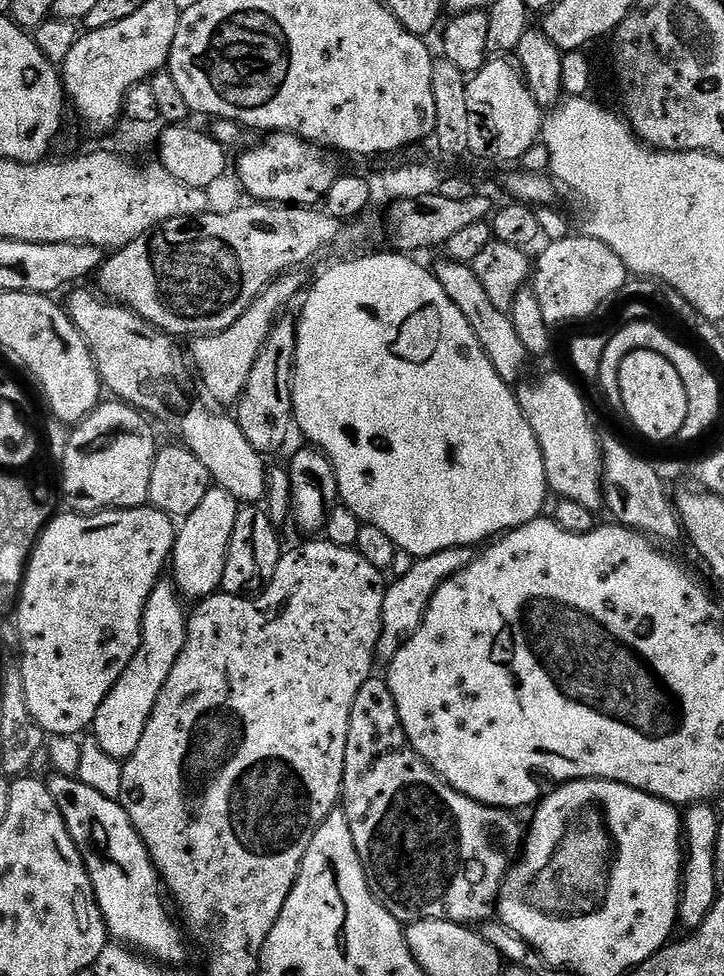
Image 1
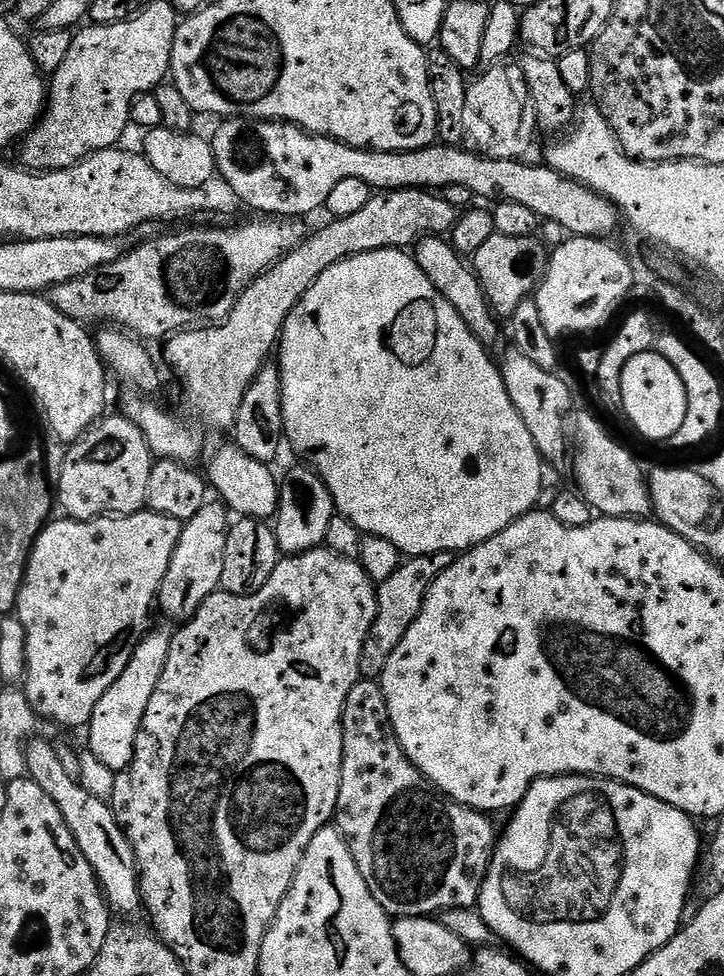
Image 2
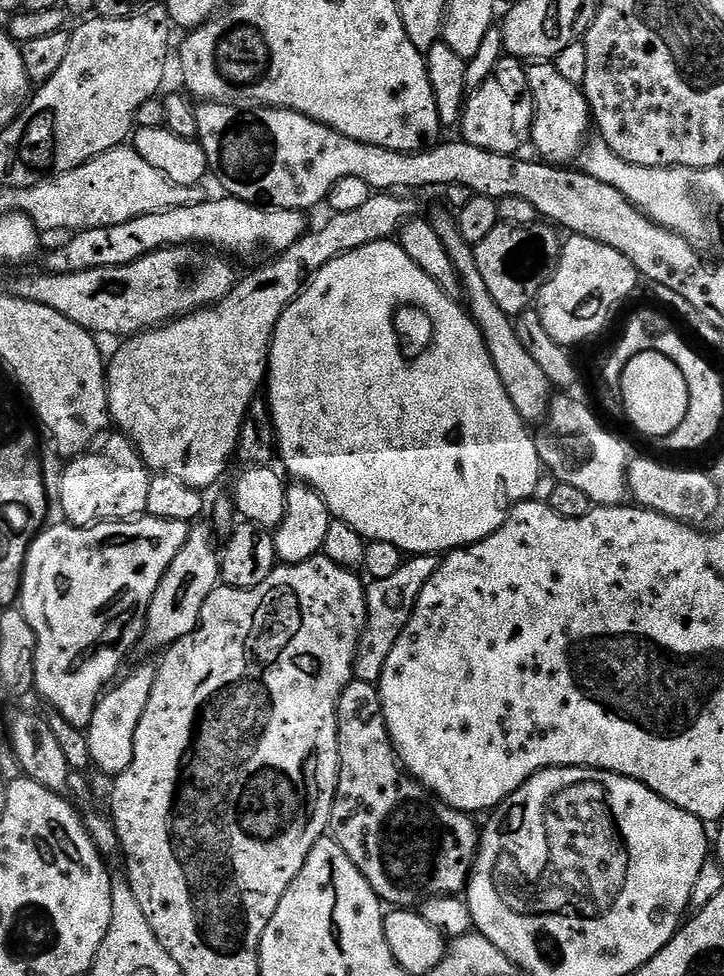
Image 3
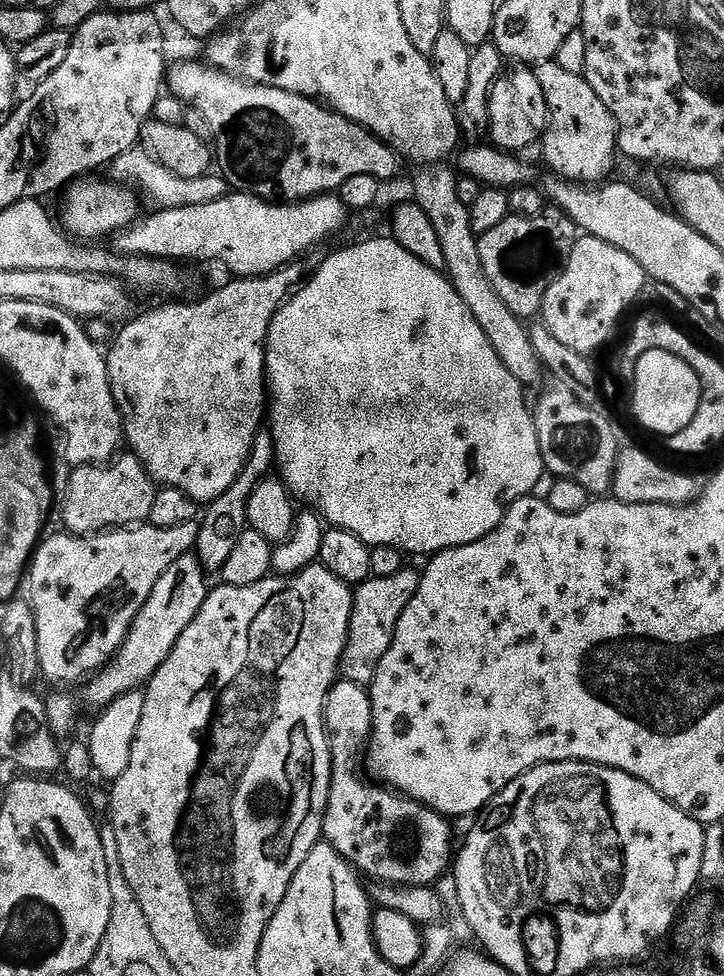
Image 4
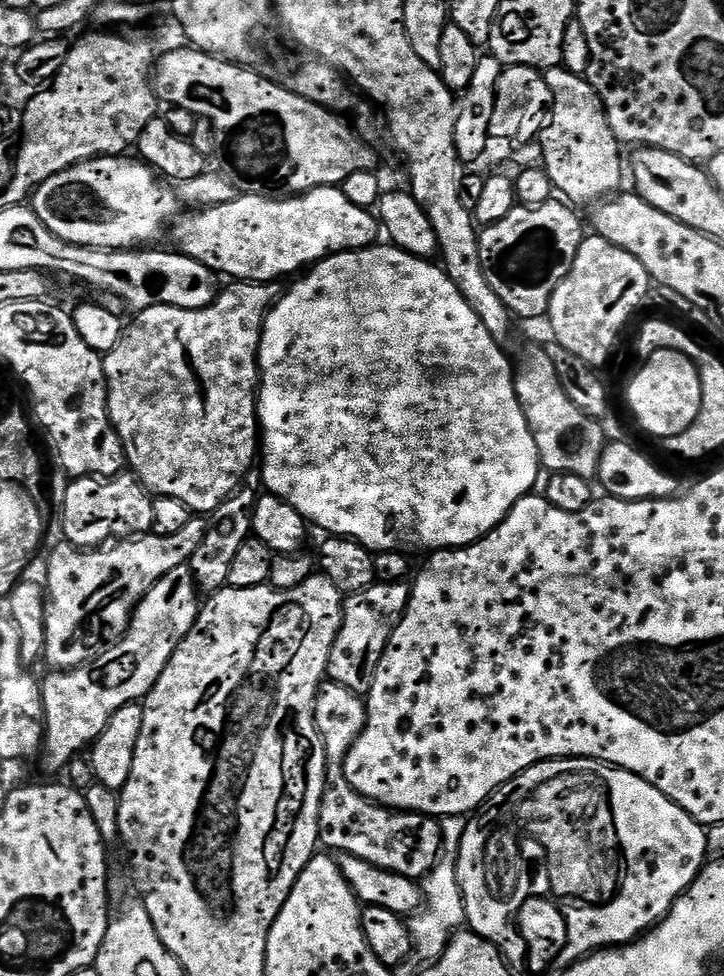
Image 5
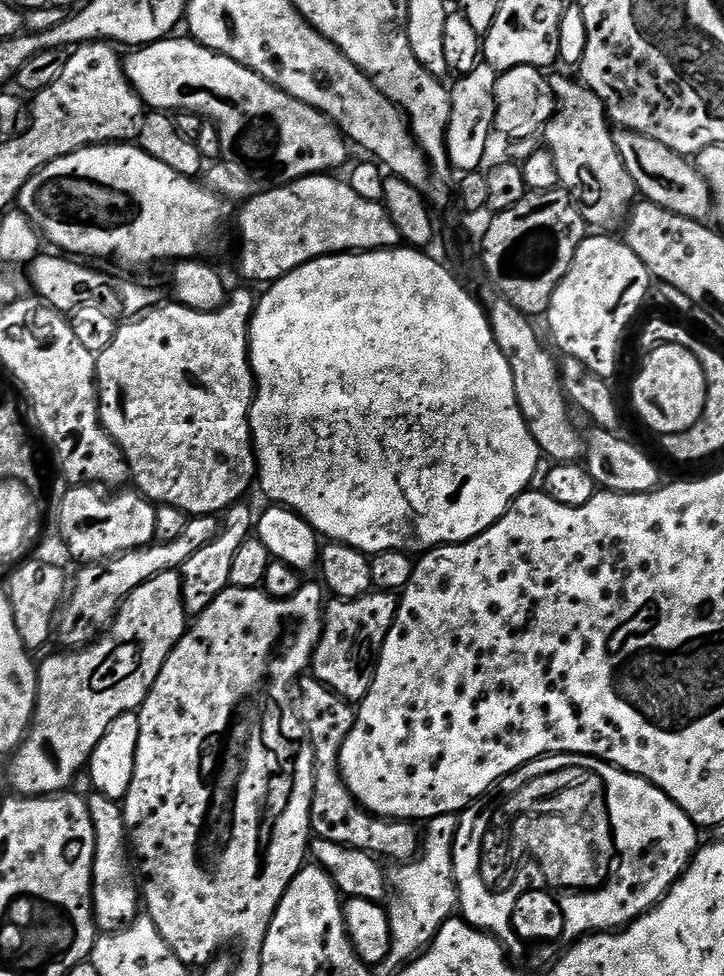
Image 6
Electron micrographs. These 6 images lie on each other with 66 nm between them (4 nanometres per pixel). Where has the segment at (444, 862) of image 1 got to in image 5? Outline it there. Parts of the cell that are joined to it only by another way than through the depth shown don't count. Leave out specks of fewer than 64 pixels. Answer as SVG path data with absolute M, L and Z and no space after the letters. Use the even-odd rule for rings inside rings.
M325 679L320 686L320 694L316 698L314 705L316 709L316 725L320 727L320 739L324 741L324 757L326 758L326 778L324 779L324 793L322 794L322 806L318 810L318 826L320 827L320 844L333 853L354 854L356 858L366 858L366 862L374 862L374 866L378 866L382 870L390 870L394 874L402 874L403 876L411 876L413 878L423 878L428 875L428 871L436 864L436 859L440 856L440 826L439 823L431 816L423 816L420 812L397 812L391 808L384 807L383 804L376 804L372 800L366 799L362 794L358 794L354 790L354 786L350 786L350 782L346 782L346 774L344 773L344 763L346 762L346 754L350 750L350 746L354 746L354 742L362 734L362 730L368 721L368 706L365 697L361 693L354 690L346 690L346 686L342 686L338 682Z

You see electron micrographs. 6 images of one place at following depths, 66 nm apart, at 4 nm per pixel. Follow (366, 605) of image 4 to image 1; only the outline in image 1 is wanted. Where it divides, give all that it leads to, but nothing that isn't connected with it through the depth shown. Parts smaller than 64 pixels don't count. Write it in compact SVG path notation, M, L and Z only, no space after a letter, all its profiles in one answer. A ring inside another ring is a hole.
M451 548L450 550L438 550L429 556L413 559L410 570L399 573L396 581L389 583L384 589L384 601L382 602L382 626L380 627L380 640L376 643L376 656L387 662L398 654L398 650L408 641L409 636L418 630L418 626L424 617L424 611L430 606L430 602L440 584L456 576L461 570L470 564L474 555L472 548Z

